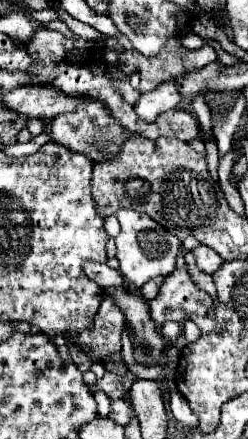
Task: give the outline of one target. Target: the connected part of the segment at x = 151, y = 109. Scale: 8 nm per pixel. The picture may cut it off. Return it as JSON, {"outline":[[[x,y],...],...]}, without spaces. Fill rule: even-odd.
{"outline":[[[171,79],[169,83],[161,83],[161,87],[157,87],[155,91],[141,95],[141,99],[135,103],[135,113],[147,123],[153,123],[157,115],[161,115],[163,111],[175,109],[179,101],[181,95],[177,95],[177,89],[173,87],[173,79]]]}

